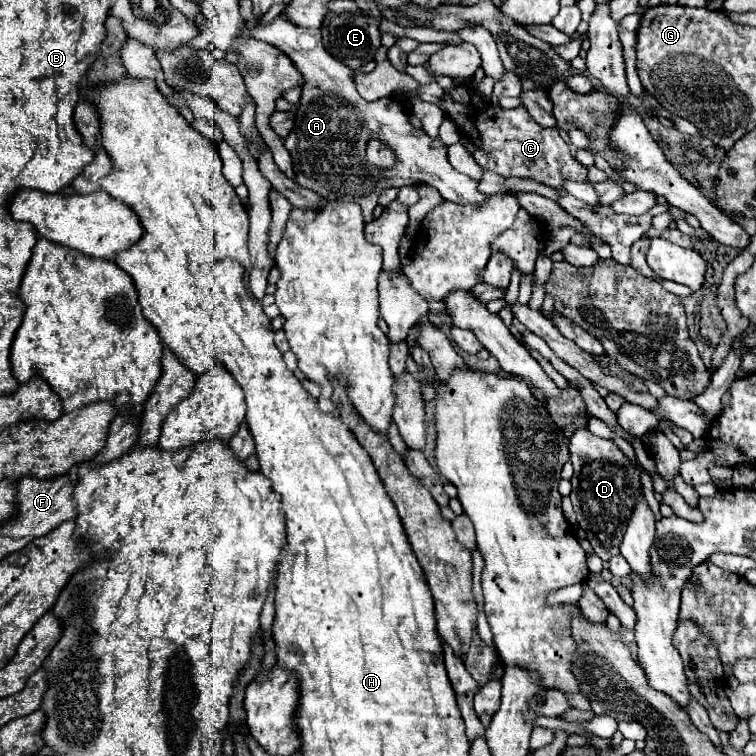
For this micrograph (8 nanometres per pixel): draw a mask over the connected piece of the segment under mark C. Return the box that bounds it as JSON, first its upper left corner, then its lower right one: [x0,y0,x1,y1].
[439,86,587,188]

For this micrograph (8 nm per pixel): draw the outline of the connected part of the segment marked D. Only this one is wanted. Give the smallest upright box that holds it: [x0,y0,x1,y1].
[569,428,641,560]

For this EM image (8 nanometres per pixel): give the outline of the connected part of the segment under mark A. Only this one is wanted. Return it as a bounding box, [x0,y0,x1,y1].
[241,16,487,222]

